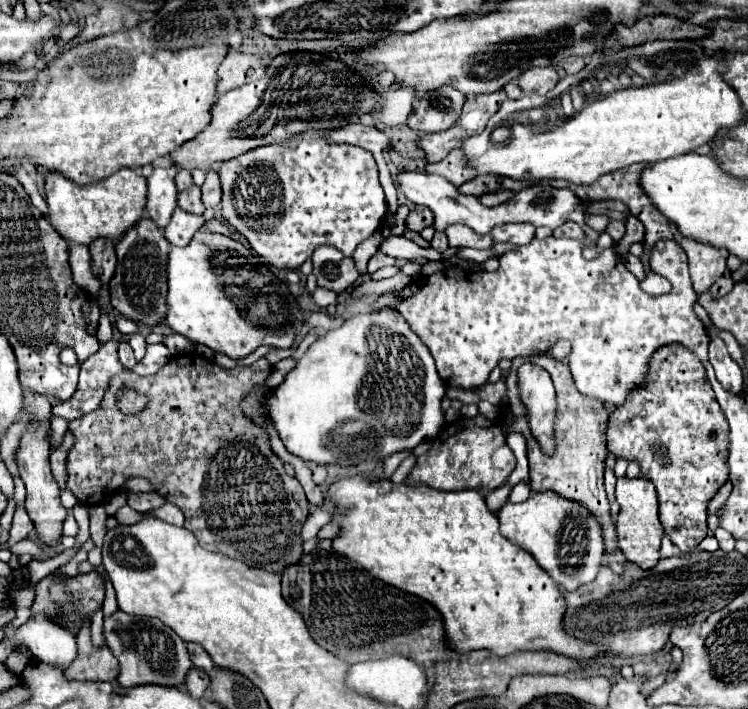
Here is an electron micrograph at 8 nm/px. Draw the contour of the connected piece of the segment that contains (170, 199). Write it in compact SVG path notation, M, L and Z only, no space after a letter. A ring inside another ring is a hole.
M156 168L148 178L148 204L146 212L160 230L166 228L174 206L178 206L178 188L164 168Z

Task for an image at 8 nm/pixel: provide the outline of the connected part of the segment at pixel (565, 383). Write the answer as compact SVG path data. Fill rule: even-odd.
M538 354L538 356L518 356L518 360L512 360L512 368L506 376L506 388L508 388L508 412L514 416L514 424L504 426L504 432L518 432L526 438L526 454L530 462L530 482L532 488L538 492L558 492L558 496L566 500L574 500L578 504L584 504L584 508L598 520L604 536L604 552L606 552L606 564L616 572L624 572L624 558L614 558L618 554L618 542L616 542L616 526L610 518L610 506L604 492L604 460L608 456L606 450L606 424L610 418L610 412L600 400L594 400L590 396L582 396L570 376L570 368L566 362L554 360L550 354ZM524 362L534 362L542 368L546 368L552 376L552 382L556 386L556 400L558 400L558 412L556 412L556 424L554 424L554 438L556 438L556 452L552 456L546 456L538 444L538 440L532 436L528 428L528 420L524 414L520 398L518 398L518 384L516 384L516 370Z

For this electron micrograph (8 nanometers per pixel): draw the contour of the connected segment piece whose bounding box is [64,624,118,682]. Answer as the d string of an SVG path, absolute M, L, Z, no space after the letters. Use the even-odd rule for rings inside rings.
M86 624L86 628L82 628L82 632L78 632L76 636L78 656L72 662L72 668L68 666L64 670L64 676L72 680L116 680L118 660L106 644L94 646L90 636L90 624Z

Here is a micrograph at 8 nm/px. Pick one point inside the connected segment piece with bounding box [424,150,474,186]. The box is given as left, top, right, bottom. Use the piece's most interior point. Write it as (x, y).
(453, 166)

